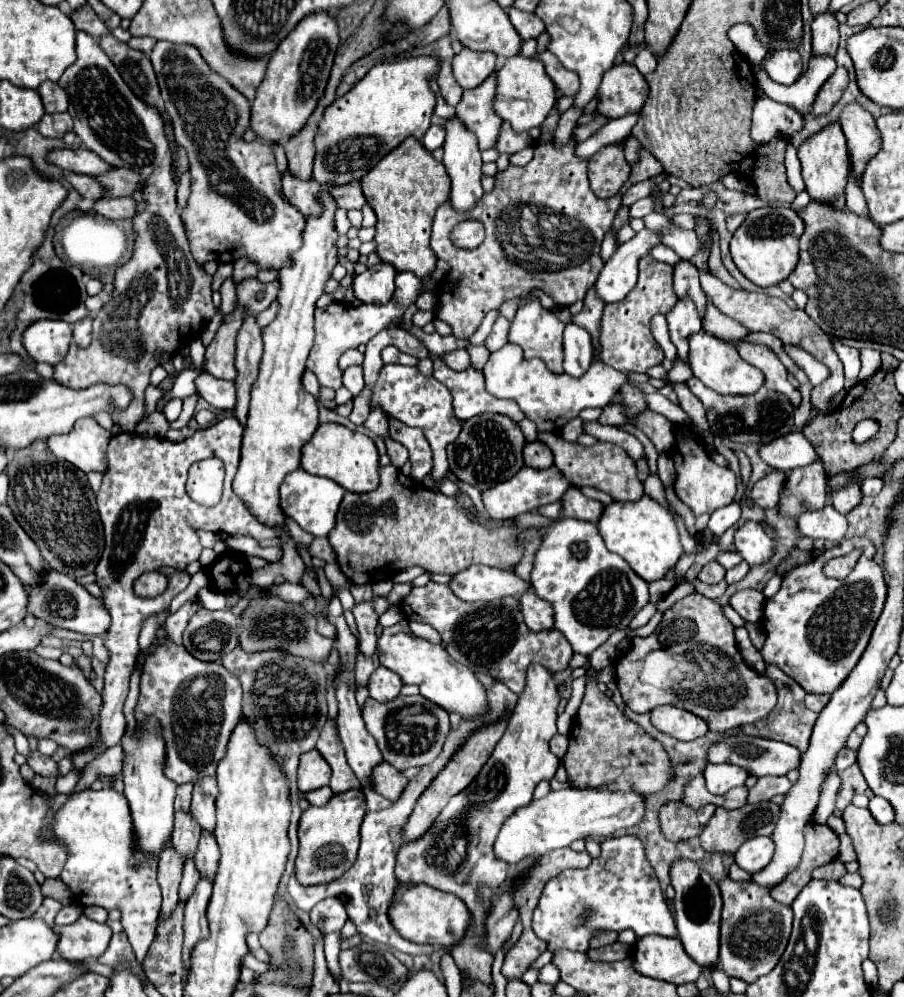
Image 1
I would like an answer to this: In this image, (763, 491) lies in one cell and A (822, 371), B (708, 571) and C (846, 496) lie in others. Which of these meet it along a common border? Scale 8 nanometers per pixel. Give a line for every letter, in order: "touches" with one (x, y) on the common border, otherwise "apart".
A: apart
B: apart
C: apart

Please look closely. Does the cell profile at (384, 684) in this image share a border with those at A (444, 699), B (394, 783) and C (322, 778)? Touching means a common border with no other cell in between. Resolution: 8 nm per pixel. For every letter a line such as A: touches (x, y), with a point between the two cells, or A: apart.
A: touches (394, 672)
B: apart
C: apart

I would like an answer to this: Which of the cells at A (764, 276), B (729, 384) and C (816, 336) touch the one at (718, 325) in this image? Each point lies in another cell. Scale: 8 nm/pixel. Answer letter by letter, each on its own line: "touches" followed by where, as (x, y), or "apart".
A: apart
B: touches (715, 335)
C: touches (730, 316)

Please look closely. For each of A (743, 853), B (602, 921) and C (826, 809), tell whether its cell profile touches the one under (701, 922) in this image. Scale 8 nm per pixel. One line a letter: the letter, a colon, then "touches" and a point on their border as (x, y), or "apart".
A: apart
B: touches (675, 925)
C: apart

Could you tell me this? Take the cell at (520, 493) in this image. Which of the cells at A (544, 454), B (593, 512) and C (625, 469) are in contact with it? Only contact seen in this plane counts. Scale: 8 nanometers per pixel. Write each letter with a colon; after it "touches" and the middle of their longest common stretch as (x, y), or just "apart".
A: touches (536, 468)
B: touches (565, 491)
C: touches (563, 474)

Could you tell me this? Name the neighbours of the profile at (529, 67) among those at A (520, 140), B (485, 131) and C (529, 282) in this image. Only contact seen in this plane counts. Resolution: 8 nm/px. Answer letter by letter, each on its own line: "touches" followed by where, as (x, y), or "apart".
A: touches (512, 127)
B: touches (495, 97)
C: touches (547, 115)

